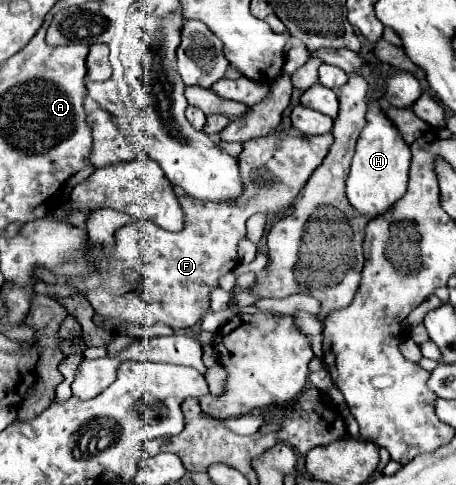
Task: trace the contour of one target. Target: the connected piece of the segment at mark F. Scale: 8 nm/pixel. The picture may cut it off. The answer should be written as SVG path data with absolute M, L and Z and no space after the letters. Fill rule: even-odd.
M288 128L288 134L272 132L264 138L244 142L244 150L238 156L244 180L244 194L240 200L218 204L180 198L186 212L186 226L182 232L168 232L149 220L126 224L116 232L116 244L110 252L90 242L96 252L96 272L86 278L70 280L70 284L84 290L92 308L108 320L144 324L144 320L150 318L172 328L192 328L210 308L208 296L218 288L218 278L240 264L236 250L238 242L246 236L246 220L258 212L280 214L288 210L312 172L326 158L332 140L332 134L306 136L296 128ZM142 268L146 268L146 282ZM128 292L137 292L143 302L154 304L136 304L140 312L128 312Z

